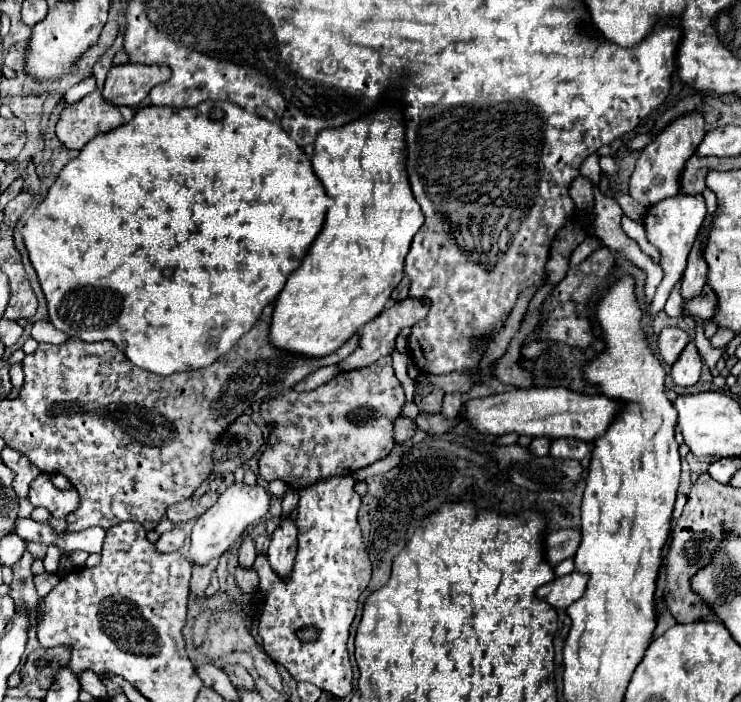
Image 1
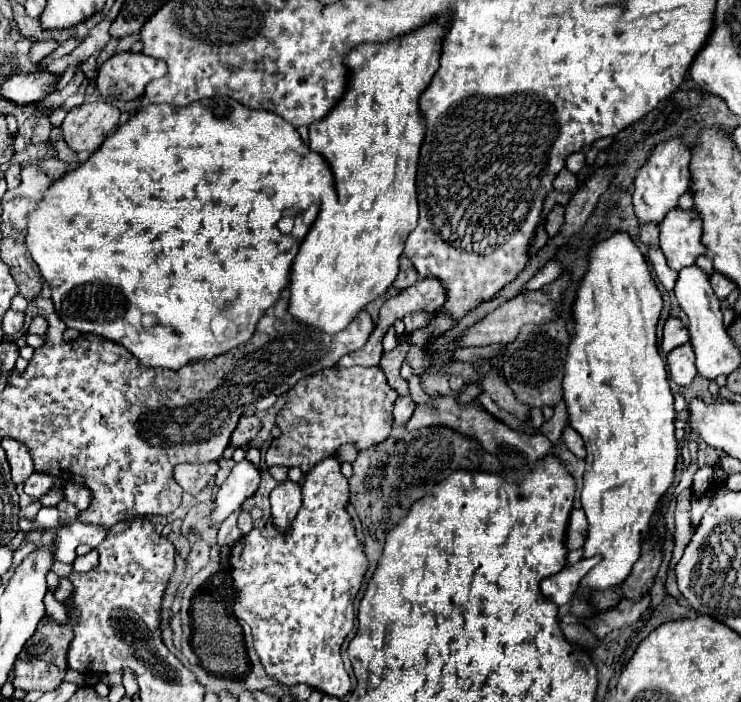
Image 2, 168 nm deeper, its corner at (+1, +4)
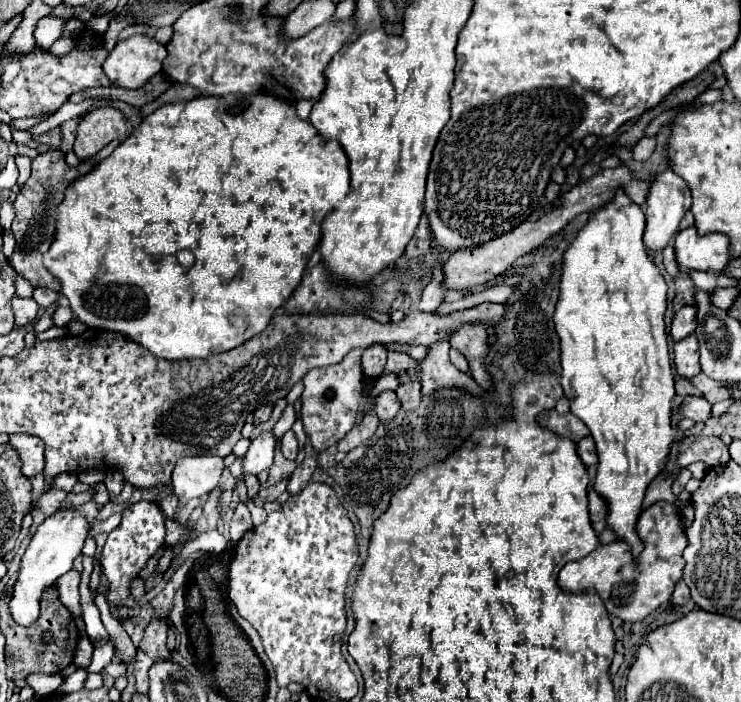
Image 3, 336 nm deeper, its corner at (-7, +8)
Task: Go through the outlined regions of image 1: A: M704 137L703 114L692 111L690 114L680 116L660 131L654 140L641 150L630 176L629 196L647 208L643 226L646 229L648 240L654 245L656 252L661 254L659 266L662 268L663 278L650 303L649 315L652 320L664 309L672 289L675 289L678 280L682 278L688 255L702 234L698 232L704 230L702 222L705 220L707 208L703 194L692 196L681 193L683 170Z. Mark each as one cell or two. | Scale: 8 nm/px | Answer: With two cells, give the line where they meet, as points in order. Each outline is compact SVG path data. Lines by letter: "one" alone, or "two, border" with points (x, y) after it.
A: two, border (680, 193), (666, 197), (647, 208)

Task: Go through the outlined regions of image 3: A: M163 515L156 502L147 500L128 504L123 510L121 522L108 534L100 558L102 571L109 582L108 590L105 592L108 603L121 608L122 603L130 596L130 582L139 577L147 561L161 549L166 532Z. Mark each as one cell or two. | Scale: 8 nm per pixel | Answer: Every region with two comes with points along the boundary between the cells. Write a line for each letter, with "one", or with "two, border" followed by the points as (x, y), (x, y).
A: one

